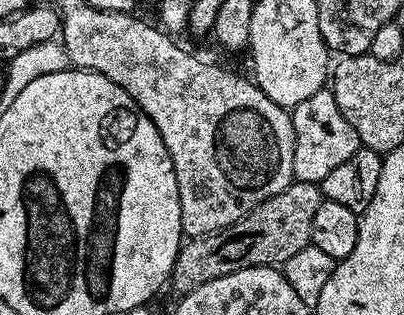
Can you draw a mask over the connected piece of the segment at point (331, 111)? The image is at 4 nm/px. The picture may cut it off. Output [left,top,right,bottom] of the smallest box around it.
[292,90,360,185]

